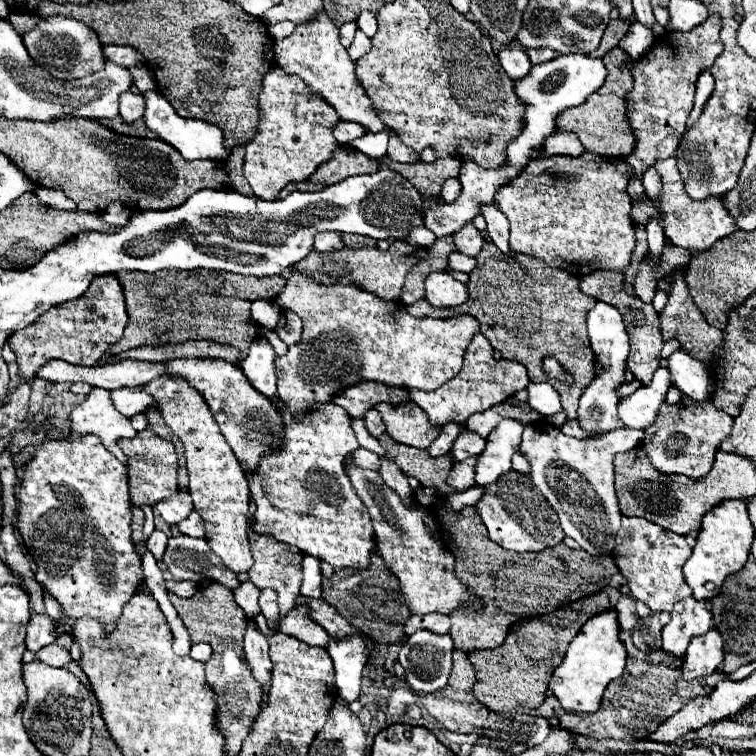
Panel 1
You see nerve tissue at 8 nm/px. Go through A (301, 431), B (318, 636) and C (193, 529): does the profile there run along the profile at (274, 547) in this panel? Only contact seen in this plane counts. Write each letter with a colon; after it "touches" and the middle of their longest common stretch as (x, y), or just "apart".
A: touches (278, 541)
B: touches (285, 616)
C: apart

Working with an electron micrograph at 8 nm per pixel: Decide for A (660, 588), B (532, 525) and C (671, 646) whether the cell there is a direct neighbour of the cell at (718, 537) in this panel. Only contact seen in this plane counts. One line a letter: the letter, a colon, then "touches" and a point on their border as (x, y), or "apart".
A: touches (684, 575)
B: apart
C: touches (699, 599)

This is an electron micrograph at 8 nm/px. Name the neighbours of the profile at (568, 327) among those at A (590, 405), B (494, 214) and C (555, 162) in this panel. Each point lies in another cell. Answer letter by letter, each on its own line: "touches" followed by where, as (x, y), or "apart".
A: touches (587, 332)
B: touches (499, 249)
C: touches (549, 264)

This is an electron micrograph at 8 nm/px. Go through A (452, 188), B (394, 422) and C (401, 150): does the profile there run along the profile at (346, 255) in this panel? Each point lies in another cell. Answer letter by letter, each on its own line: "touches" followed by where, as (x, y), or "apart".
A: apart
B: apart
C: apart

